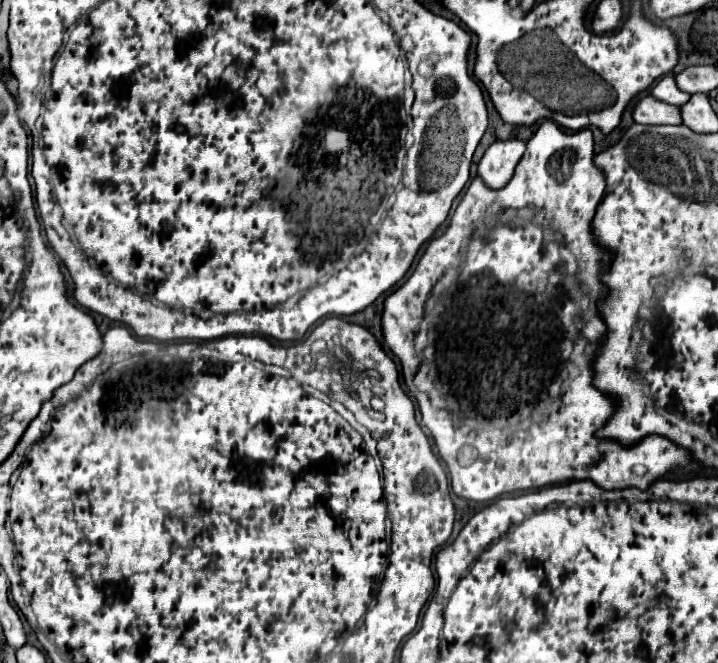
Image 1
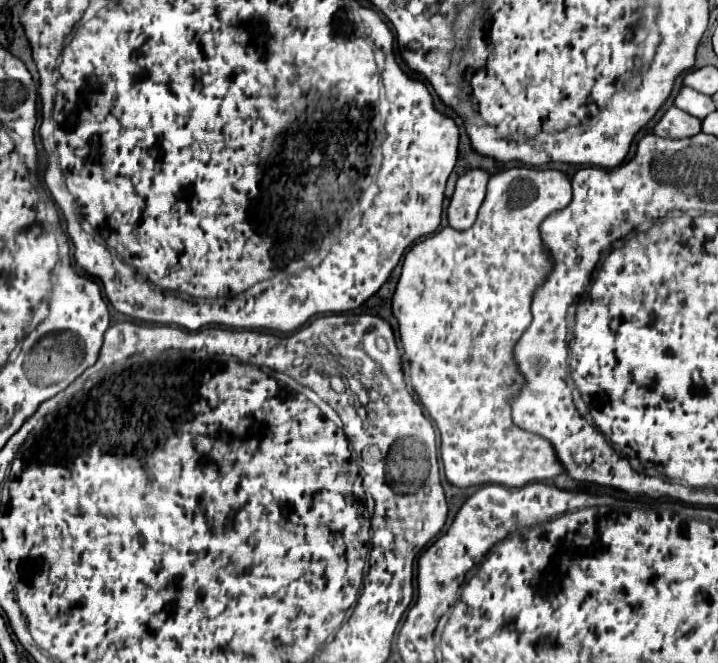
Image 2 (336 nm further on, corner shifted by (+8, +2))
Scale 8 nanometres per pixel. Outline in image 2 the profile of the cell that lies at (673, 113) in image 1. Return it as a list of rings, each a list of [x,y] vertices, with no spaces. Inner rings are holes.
[[[670,106],[654,126],[654,134],[662,138],[682,138],[682,136],[694,136],[698,132],[700,132],[700,120],[682,112],[676,106]]]

